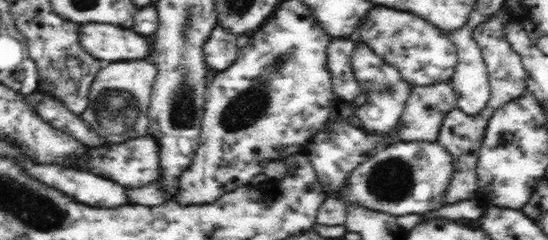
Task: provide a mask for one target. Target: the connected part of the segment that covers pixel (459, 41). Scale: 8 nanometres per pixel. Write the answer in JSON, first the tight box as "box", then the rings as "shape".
{"box":[450,30,489,114],"shape":[[[457,30],[450,34],[451,41],[458,50],[458,66],[456,65],[456,72],[451,78],[452,86],[455,87],[457,94],[457,108],[464,111],[466,114],[478,114],[487,104],[489,99],[488,92],[488,71],[484,68],[484,62],[482,62],[482,51],[477,44],[474,44],[472,40],[472,34],[457,34],[462,30]]]}

